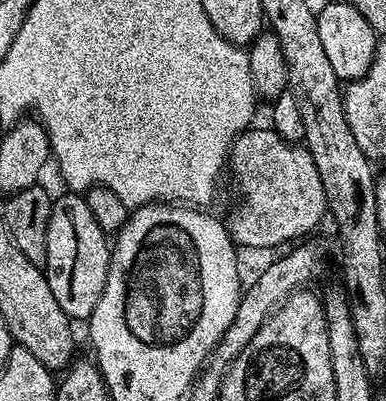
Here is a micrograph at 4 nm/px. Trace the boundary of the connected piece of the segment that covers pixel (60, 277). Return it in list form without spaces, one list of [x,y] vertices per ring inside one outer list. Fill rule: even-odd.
[[[66,191],[53,202],[51,218],[47,222],[47,258],[43,271],[55,294],[55,302],[74,321],[88,321],[105,289],[109,273],[111,244],[107,233],[95,222],[91,206],[87,206],[84,195]]]

